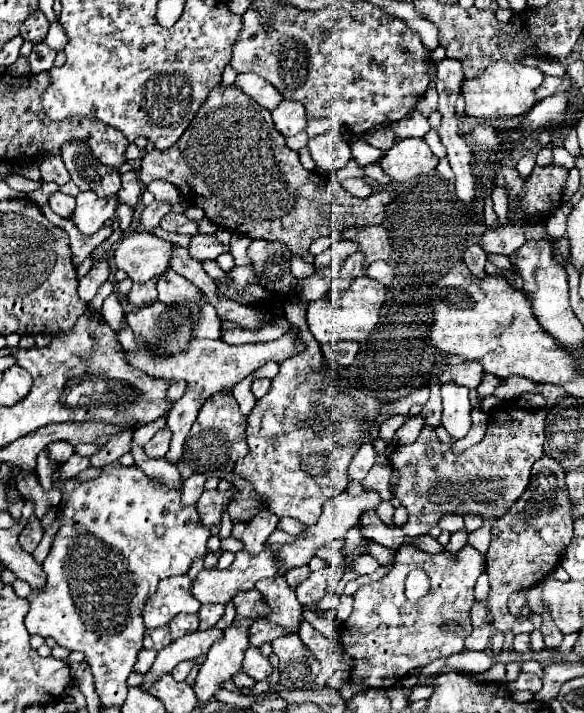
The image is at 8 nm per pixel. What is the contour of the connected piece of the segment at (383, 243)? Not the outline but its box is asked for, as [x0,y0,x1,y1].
[339,227,391,275]

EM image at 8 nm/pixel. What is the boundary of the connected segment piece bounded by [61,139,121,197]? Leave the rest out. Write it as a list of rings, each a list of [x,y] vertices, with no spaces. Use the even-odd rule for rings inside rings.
[[[73,139],[63,143],[61,157],[67,167],[71,169],[71,181],[81,191],[95,191],[101,197],[115,195],[121,189],[119,171],[115,167],[103,165],[89,149],[87,139]]]

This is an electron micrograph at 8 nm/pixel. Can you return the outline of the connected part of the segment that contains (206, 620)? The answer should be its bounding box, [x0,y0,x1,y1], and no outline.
[199,605,225,631]

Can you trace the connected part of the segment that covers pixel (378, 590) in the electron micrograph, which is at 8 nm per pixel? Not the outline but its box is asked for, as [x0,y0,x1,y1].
[341,545,485,689]

